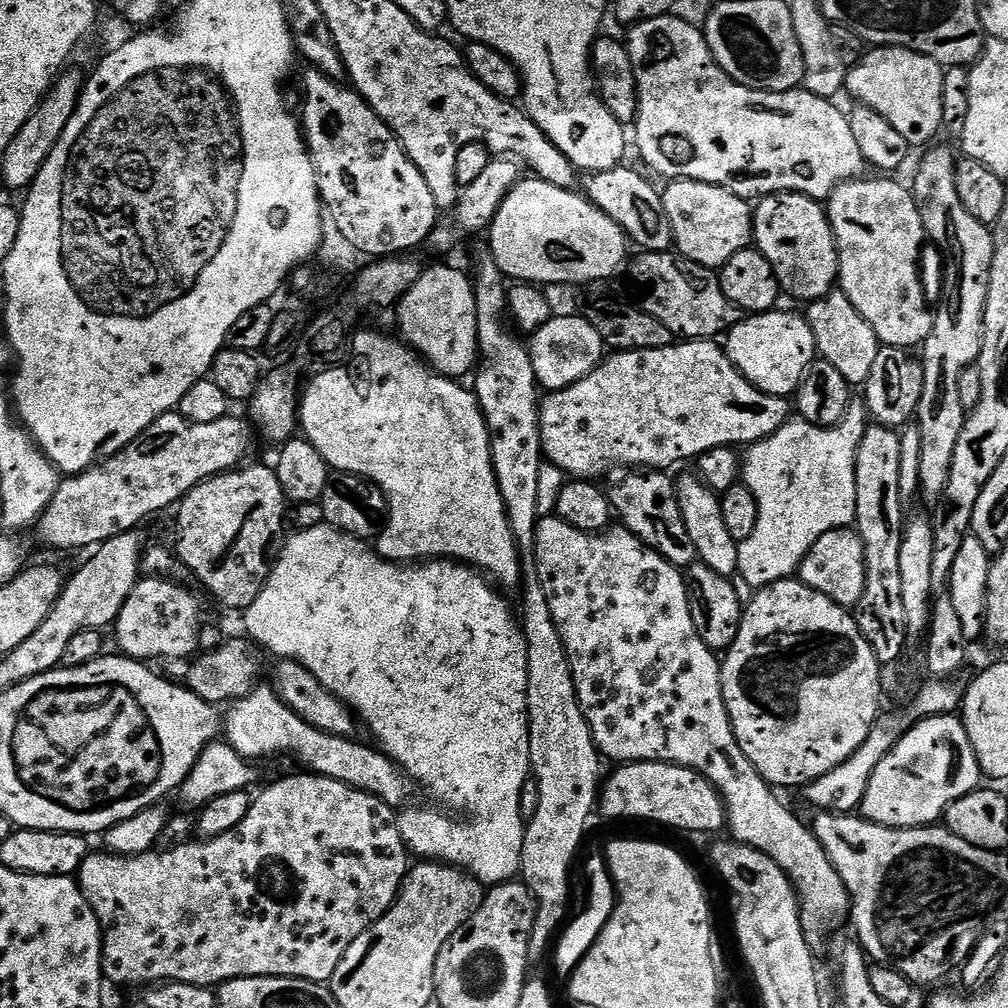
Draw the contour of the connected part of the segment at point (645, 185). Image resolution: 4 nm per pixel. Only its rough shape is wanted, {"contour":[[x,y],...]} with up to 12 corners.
{"contour":[[627,166],[582,192],[637,249],[673,247],[661,189]]}

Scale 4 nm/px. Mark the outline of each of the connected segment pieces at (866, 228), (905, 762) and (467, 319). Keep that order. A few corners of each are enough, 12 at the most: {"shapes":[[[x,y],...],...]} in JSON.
{"shapes":[[[857,178],[826,201],[839,291],[881,345],[930,334],[916,198]],[[959,715],[920,720],[878,762],[859,811],[922,828],[981,787]],[[425,267],[394,315],[441,376],[478,364],[476,289]]]}

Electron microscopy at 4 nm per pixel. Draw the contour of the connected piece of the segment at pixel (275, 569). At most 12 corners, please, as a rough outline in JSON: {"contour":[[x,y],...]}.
{"contour":[[293,531],[247,638],[444,807],[413,857],[520,870],[521,625],[477,569]]}

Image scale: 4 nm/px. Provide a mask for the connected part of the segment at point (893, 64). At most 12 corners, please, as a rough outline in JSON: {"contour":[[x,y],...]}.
{"contour":[[876,46],[846,92],[910,146],[944,127],[944,69],[909,48]]}

